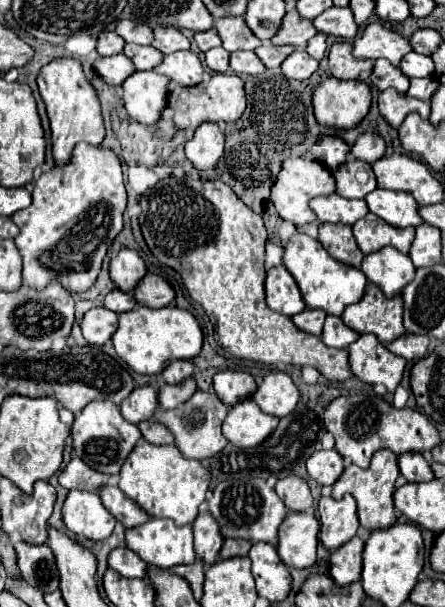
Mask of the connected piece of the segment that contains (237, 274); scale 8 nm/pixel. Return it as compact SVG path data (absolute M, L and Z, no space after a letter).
M167 176L157 182L155 188L145 192L139 200L141 214L139 224L143 238L151 250L151 254L163 264L181 274L181 280L193 300L197 300L205 314L215 322L217 336L221 346L233 354L235 358L245 358L253 362L263 364L277 364L279 360L283 364L297 364L297 366L313 366L319 370L327 380L343 382L351 378L349 370L349 354L347 350L329 348L321 342L319 336L311 336L301 332L289 316L281 316L265 304L265 242L267 242L267 230L263 224L263 218L255 214L251 208L243 204L241 198L233 192L231 186L227 186L221 180L207 180L207 178L191 178L183 176L181 180L175 176Z

